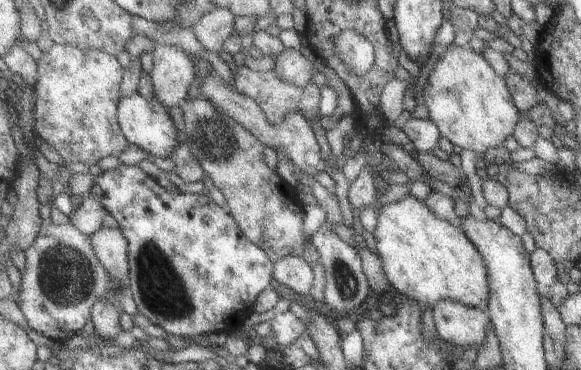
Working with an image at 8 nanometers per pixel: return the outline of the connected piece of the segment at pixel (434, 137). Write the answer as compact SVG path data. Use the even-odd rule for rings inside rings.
M410 116L404 122L398 124L408 138L419 151L432 151L438 147L442 134L439 127L430 119L419 119Z

